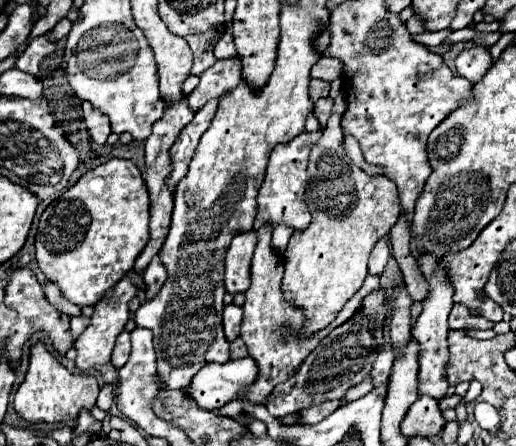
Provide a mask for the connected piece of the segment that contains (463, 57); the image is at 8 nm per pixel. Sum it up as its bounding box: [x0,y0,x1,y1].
[455,46,493,82]

